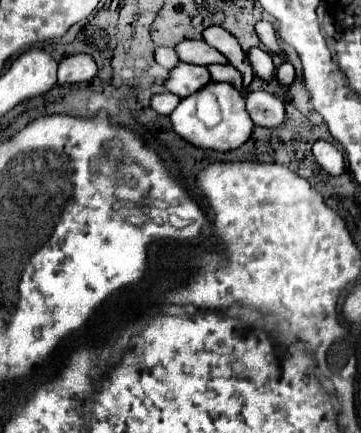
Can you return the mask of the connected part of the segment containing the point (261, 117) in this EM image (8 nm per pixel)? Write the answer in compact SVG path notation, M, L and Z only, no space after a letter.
M249 92L247 112L257 126L273 128L285 120L285 104L269 92Z

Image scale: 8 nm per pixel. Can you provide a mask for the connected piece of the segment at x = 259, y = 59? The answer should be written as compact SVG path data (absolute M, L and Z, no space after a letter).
M251 48L251 50L247 52L247 56L249 56L249 62L251 62L251 66L253 66L253 72L255 72L259 78L269 80L269 78L275 74L273 60L271 60L271 56L269 56L265 50L261 50L261 48Z

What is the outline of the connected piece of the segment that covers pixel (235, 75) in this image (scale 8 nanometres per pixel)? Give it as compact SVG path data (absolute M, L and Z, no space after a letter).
M211 64L207 68L209 68L213 82L227 82L227 84L233 84L235 88L243 90L243 84L241 84L243 76L231 64Z

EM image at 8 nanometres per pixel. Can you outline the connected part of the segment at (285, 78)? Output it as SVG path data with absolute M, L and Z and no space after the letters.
M283 62L279 68L277 68L277 80L283 84L283 86L289 86L293 80L295 80L295 70L289 62Z

